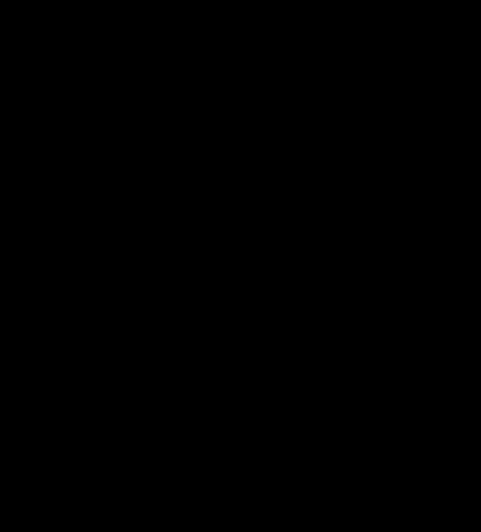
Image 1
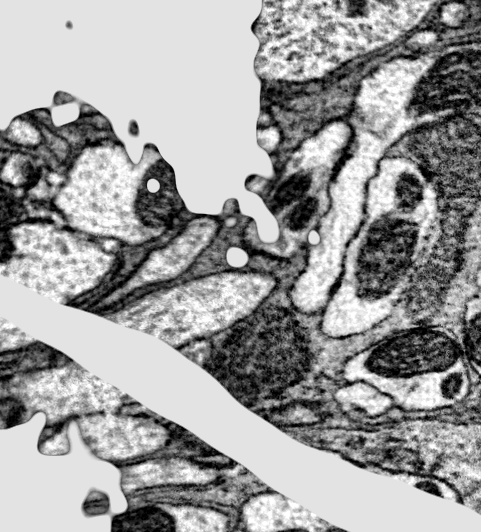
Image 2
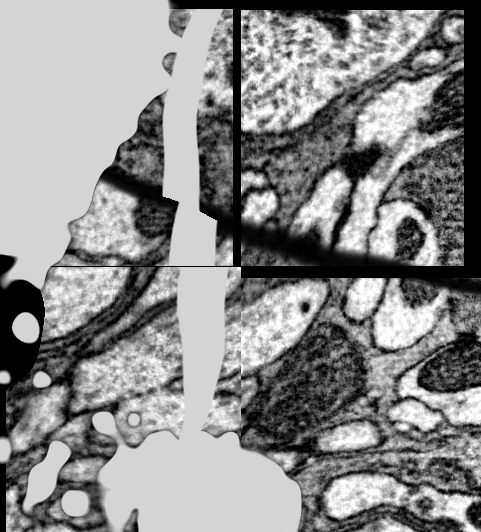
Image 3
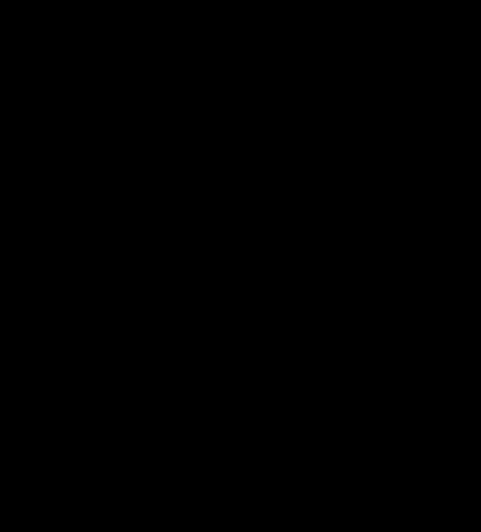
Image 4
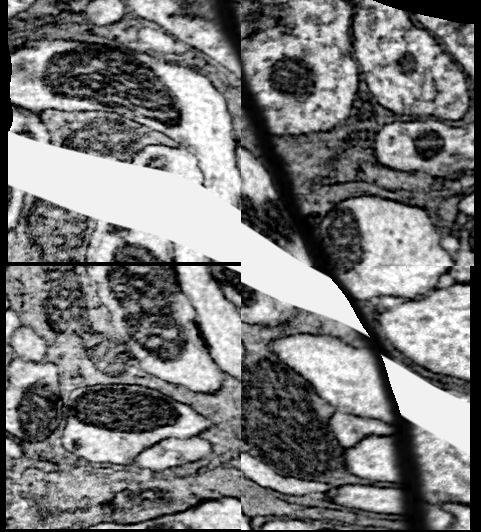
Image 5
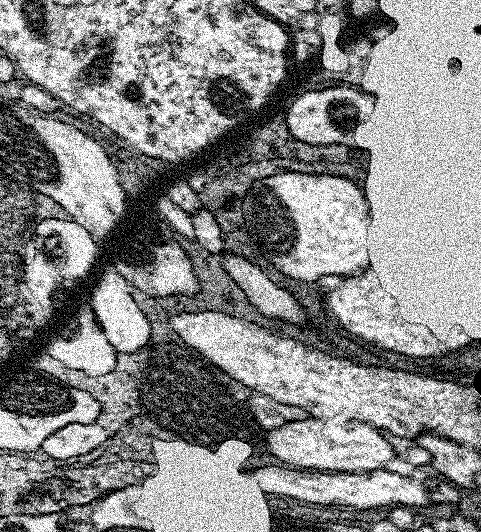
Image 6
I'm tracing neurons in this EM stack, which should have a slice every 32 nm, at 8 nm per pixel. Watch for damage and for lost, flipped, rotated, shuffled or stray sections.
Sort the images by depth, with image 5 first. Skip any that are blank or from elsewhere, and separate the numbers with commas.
5, 6, 2, 3

